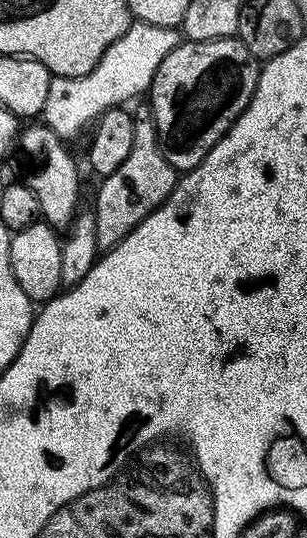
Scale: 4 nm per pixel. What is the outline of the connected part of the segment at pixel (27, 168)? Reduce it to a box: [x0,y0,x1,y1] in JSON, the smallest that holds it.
[16,124,79,228]

